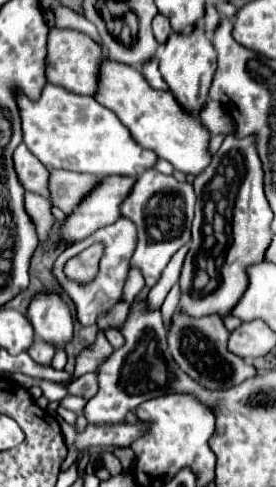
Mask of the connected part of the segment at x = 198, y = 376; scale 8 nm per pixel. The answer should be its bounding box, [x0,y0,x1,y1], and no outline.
[168,315,256,389]

